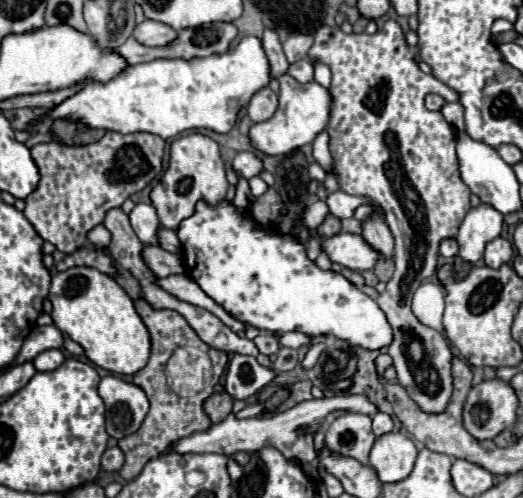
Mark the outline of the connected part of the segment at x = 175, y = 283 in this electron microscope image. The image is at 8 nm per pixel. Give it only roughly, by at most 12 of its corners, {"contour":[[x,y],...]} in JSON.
{"contour":[[189,275],[157,277],[159,285],[181,301],[217,315],[235,333],[245,325],[209,299]]}

